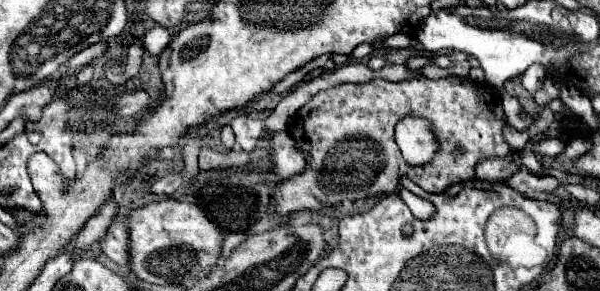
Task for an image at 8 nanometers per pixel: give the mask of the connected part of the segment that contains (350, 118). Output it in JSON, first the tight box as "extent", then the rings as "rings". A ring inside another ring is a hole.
{"extent":[271,77,511,205],"rings":[[[459,77],[435,81],[405,79],[397,83],[387,79],[341,83],[313,95],[303,111],[307,111],[301,117],[303,139],[309,145],[303,149],[307,167],[303,173],[277,183],[271,193],[275,199],[279,197],[279,191],[291,191],[309,193],[323,205],[337,205],[345,199],[357,201],[389,195],[397,189],[403,175],[409,175],[429,193],[443,193],[449,185],[473,179],[475,167],[483,159],[511,153],[511,147],[503,137],[505,119],[499,91],[487,83],[463,83]],[[407,113],[427,117],[439,139],[440,149],[425,167],[409,167],[393,139],[395,123]],[[455,149],[461,151],[461,157],[453,157]]]}

